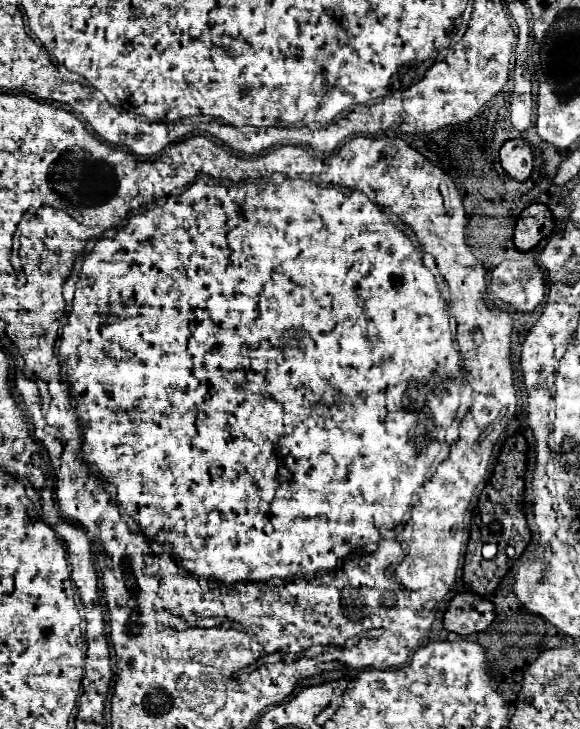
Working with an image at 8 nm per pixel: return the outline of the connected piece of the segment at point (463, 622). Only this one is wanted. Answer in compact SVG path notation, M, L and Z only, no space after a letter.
M466 590L456 594L444 614L444 628L456 634L474 634L486 630L494 620L494 604Z

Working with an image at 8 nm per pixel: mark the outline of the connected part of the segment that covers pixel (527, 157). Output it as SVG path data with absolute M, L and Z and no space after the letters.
M520 138L504 142L504 146L500 148L500 164L510 178L514 178L516 182L526 182L534 166L534 156L528 142Z

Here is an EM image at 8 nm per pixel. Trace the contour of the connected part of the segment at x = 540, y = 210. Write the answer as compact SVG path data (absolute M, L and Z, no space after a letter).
M532 204L518 216L516 230L514 230L514 246L520 252L528 252L538 246L540 240L552 234L554 220L550 210L544 204Z

